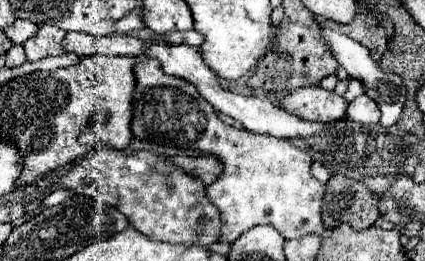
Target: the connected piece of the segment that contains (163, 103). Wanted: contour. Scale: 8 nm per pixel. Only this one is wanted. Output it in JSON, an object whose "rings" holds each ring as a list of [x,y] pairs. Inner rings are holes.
{"rings":[[[148,56],[140,58],[140,62],[134,66],[134,76],[136,76],[134,100],[132,100],[132,134],[134,134],[134,138],[138,138],[138,140],[144,140],[144,138],[146,138],[146,142],[162,144],[162,146],[172,146],[172,148],[196,148],[196,150],[206,152],[206,154],[212,154],[212,156],[216,156],[220,162],[224,162],[222,174],[218,176],[218,180],[216,180],[212,186],[206,188],[206,196],[210,198],[210,202],[212,202],[214,206],[218,206],[218,210],[220,210],[220,214],[222,214],[224,230],[222,230],[222,234],[220,234],[220,242],[234,242],[240,234],[244,234],[246,230],[250,230],[250,228],[254,228],[254,226],[260,226],[260,224],[270,224],[270,226],[274,226],[286,240],[288,240],[288,238],[300,238],[300,236],[306,236],[306,234],[326,236],[328,228],[324,228],[324,222],[322,222],[322,216],[320,216],[320,206],[322,206],[322,198],[324,198],[324,184],[318,182],[318,180],[310,174],[312,156],[310,156],[306,150],[294,146],[290,140],[280,140],[280,138],[272,138],[272,136],[252,134],[252,132],[248,132],[248,130],[238,130],[238,128],[232,128],[232,126],[222,124],[222,122],[218,120],[218,116],[216,116],[216,110],[206,102],[206,98],[202,98],[202,96],[198,94],[196,86],[190,84],[190,82],[186,82],[186,80],[182,80],[182,78],[168,76],[168,74],[162,70],[162,64],[160,64],[156,58],[148,58]]]}

